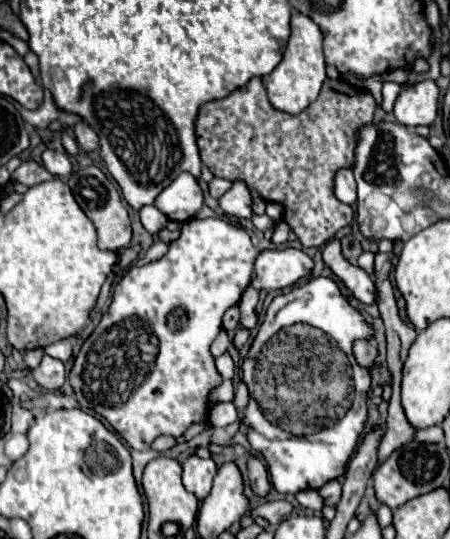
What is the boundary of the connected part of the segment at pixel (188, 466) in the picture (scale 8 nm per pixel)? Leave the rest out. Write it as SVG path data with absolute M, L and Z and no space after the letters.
M190 454L182 462L182 482L184 482L186 490L196 494L200 500L204 500L208 496L216 472L218 472L218 468L212 458L204 460L196 454Z

